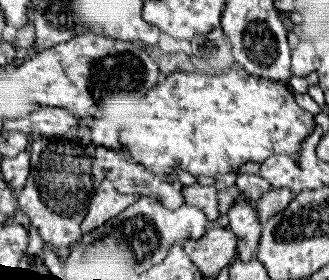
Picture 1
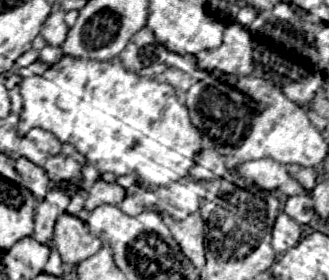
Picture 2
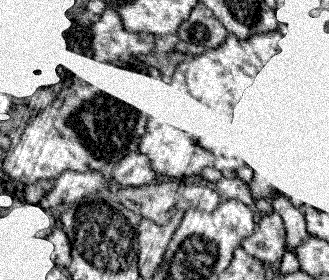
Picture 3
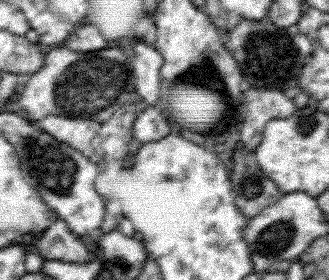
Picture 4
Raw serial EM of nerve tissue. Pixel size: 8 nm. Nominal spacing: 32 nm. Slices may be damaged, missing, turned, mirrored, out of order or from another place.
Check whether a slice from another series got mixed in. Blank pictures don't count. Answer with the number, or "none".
none

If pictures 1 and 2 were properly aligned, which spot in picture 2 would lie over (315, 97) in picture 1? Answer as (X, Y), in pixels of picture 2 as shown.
(31, 60)

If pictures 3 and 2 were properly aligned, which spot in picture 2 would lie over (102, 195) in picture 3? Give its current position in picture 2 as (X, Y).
(235, 184)

